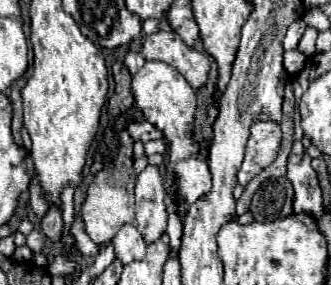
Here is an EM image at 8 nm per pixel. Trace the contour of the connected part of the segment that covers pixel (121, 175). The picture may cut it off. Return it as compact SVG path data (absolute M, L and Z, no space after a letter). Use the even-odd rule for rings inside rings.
M121 134L121 148L117 156L113 158L111 166L105 166L101 172L95 174L93 182L87 188L85 202L81 206L81 216L85 222L85 230L89 238L103 246L113 240L117 230L125 224L135 224L135 198L133 198L133 186L135 186L135 174L133 174L133 140L125 134Z

